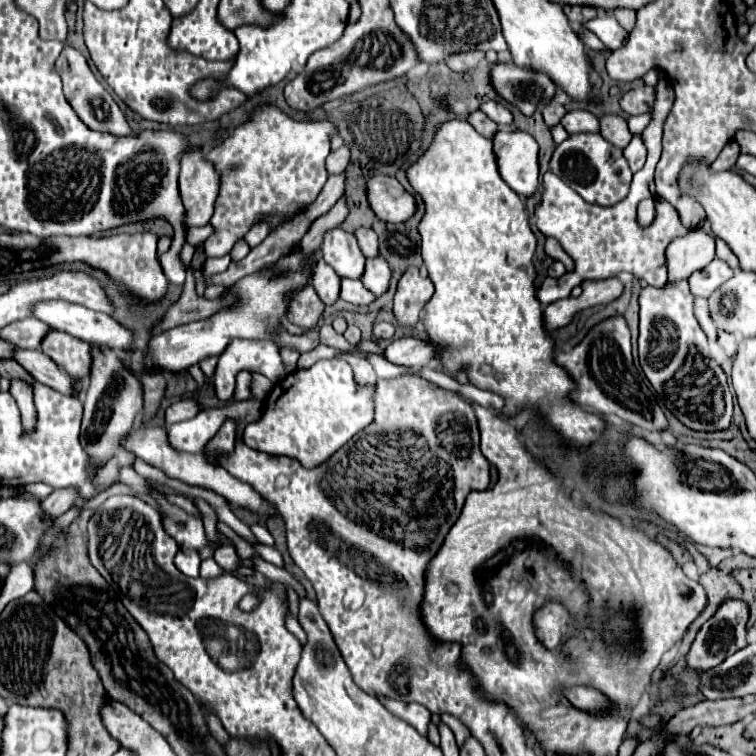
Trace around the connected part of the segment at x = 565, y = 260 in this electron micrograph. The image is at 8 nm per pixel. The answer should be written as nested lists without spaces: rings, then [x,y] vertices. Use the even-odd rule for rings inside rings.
[[[548,238],[546,240],[546,252],[554,258],[554,260],[560,260],[564,266],[566,266],[566,270],[574,270],[574,264],[572,264],[572,260],[570,260],[570,256],[552,240],[552,238]]]

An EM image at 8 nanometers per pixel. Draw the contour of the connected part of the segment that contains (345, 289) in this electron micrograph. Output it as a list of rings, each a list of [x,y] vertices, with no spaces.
[[[342,280],[342,290],[340,290],[340,298],[346,300],[348,304],[354,306],[368,306],[376,300],[376,296],[372,292],[368,292],[360,280]]]

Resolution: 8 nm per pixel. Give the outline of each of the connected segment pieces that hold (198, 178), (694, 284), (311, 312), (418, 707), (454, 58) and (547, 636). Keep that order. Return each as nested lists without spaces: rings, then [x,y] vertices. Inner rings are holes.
[[[192,148],[190,152],[184,152],[180,158],[180,196],[186,208],[186,224],[188,226],[204,226],[210,222],[214,214],[214,200],[218,198],[222,184],[222,176],[218,176],[218,170],[210,160],[206,160],[206,154],[202,148]]]
[[[714,258],[706,268],[694,272],[688,282],[690,282],[690,290],[694,296],[704,296],[708,298],[720,284],[724,284],[728,278],[732,276],[732,268],[724,262]]]
[[[306,286],[290,302],[288,320],[294,326],[300,326],[304,330],[312,330],[312,328],[318,326],[318,320],[322,318],[322,312],[324,312],[322,300],[318,298],[318,294],[314,292],[312,286]]]
[[[376,696],[382,706],[386,706],[392,714],[396,714],[398,718],[406,720],[408,724],[412,724],[422,736],[426,736],[426,726],[430,722],[430,712],[422,706],[422,704],[408,704],[408,702],[400,702],[400,700],[394,700],[394,698],[388,698],[388,696]]]
[[[478,50],[472,52],[460,52],[460,54],[452,54],[446,58],[446,64],[454,70],[454,72],[466,72],[468,68],[476,68],[486,56]]]
[[[548,602],[546,606],[540,608],[534,616],[534,626],[536,626],[536,636],[538,640],[548,648],[554,650],[560,640],[562,640],[562,626],[568,624],[568,612],[562,604]]]

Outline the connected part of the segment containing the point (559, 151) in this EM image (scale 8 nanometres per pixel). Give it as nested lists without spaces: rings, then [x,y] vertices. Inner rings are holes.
[[[598,132],[570,134],[570,138],[554,148],[550,158],[550,172],[562,178],[586,202],[600,206],[614,206],[616,202],[624,200],[632,182],[632,172],[626,158],[622,156],[622,150],[604,140]]]

